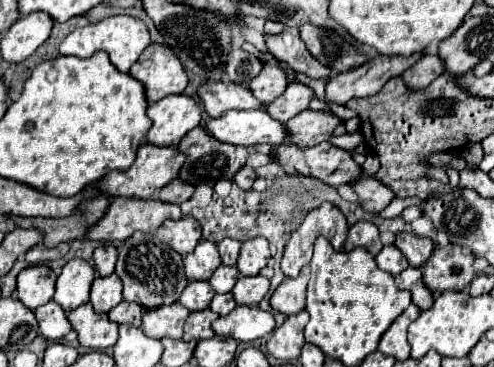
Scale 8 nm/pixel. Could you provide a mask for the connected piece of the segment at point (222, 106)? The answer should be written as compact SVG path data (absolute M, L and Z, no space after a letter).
M207 81L199 87L199 97L203 101L205 111L211 117L219 117L231 109L261 109L267 111L267 103L261 103L249 87L237 85L231 81Z

